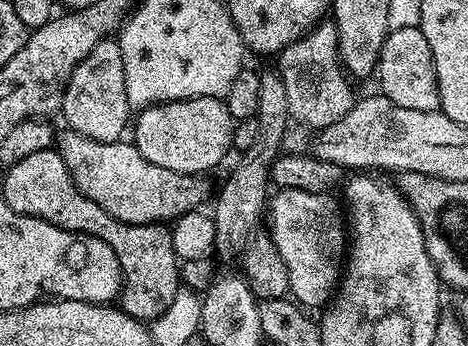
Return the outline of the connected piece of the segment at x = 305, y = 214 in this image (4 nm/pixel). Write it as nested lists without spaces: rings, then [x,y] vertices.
[[[278,189],[275,194],[268,201],[268,236],[274,241],[276,251],[280,251],[284,267],[288,267],[290,293],[293,300],[307,310],[321,310],[333,298],[344,273],[348,233],[344,228],[343,210],[339,202],[337,205],[330,198],[329,192]]]

